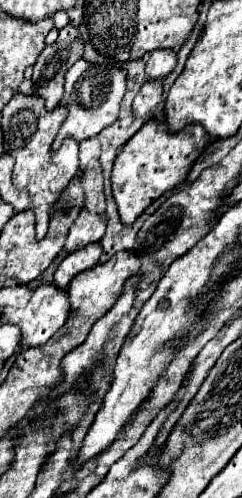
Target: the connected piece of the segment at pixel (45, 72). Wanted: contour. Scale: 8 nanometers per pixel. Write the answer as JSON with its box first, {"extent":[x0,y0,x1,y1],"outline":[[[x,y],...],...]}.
{"extent":[33,25,83,109],"outline":[[[65,25],[59,31],[59,37],[53,45],[47,45],[35,67],[33,67],[33,83],[35,95],[45,99],[49,109],[57,107],[63,97],[63,83],[67,69],[83,57],[83,37],[73,25]]]}

